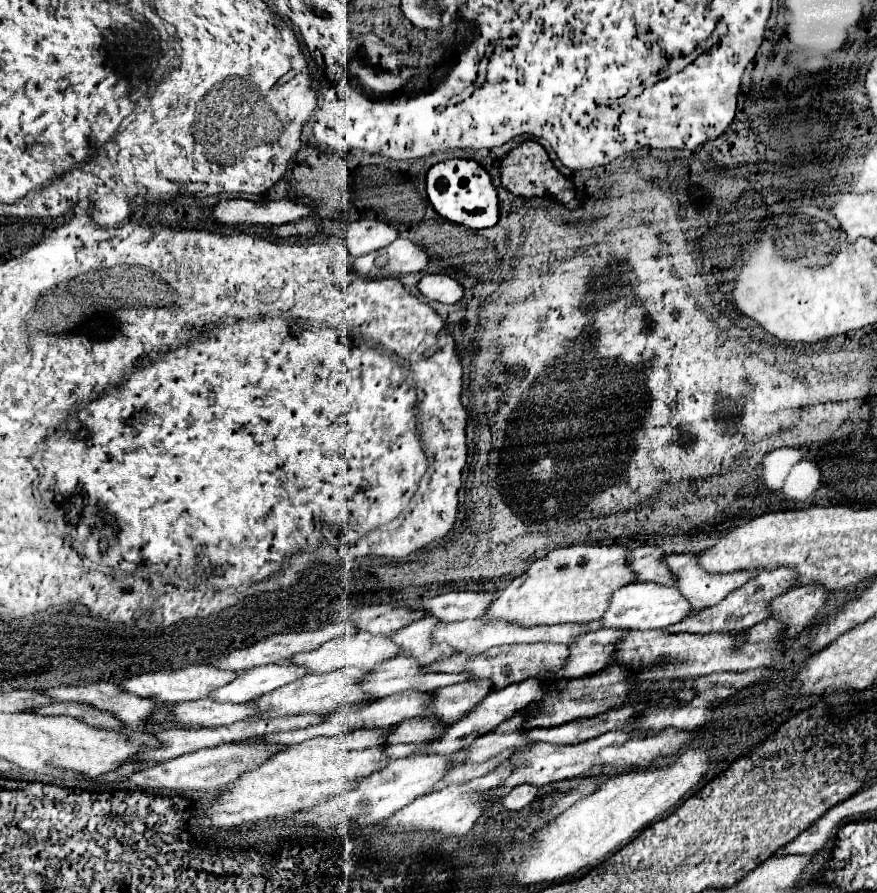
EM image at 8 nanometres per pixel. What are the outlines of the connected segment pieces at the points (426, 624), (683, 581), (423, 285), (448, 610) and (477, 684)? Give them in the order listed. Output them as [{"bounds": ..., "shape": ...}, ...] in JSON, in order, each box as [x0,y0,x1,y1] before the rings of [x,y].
[{"bounds":[390,616,456,664],"shape":[[[432,616],[412,622],[400,632],[394,632],[390,638],[412,658],[420,660],[422,664],[446,660],[456,656],[452,648],[444,648],[444,644],[432,644],[432,628],[436,628],[440,620],[432,620]]]},{"bounds":[666,546,758,608],"shape":[[[696,546],[694,552],[668,556],[666,564],[678,576],[678,588],[684,596],[688,596],[688,602],[694,608],[706,608],[718,604],[724,596],[744,586],[758,572],[758,570],[732,572],[732,574],[704,572],[704,568],[700,568],[696,560]]]},{"bounds":[418,274,464,304],"shape":[[[426,274],[420,276],[418,290],[428,298],[428,300],[438,300],[444,304],[456,304],[464,298],[464,288],[460,282],[446,274]]]},{"bounds":[416,590,492,622],"shape":[[[454,590],[444,592],[436,598],[426,598],[418,602],[416,608],[440,618],[442,622],[460,622],[468,618],[484,618],[484,608],[492,604],[492,594],[474,590]]]},{"bounds":[430,680,492,724],"shape":[[[466,680],[438,688],[432,692],[436,698],[430,704],[430,712],[438,714],[446,724],[454,724],[472,712],[472,708],[476,708],[476,704],[480,704],[488,692],[492,692],[490,680]]]}]

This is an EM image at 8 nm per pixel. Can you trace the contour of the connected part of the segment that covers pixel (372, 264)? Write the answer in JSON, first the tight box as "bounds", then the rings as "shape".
{"bounds":[354,238,430,276],"shape":[[[398,238],[388,248],[380,248],[372,254],[354,258],[354,270],[360,276],[398,276],[398,274],[422,274],[430,264],[428,254],[412,240]]]}

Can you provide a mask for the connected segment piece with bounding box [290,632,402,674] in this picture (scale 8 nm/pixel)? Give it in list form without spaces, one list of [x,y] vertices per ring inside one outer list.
[[[360,632],[354,638],[354,642],[350,638],[346,638],[346,636],[342,636],[342,638],[336,638],[336,640],[330,640],[330,642],[322,644],[318,650],[296,654],[290,662],[308,668],[310,674],[324,674],[324,672],[332,672],[332,670],[338,670],[338,668],[344,668],[344,666],[376,668],[384,660],[388,660],[392,656],[398,656],[398,654],[402,654],[400,648],[396,648],[396,644],[392,644],[392,640],[388,640],[388,636],[372,636],[368,632]]]

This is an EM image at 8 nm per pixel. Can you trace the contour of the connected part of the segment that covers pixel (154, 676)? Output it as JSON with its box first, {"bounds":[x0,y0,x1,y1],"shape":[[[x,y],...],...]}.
{"bounds":[122,666,238,702],"shape":[[[186,666],[182,670],[160,670],[160,672],[148,672],[148,674],[126,678],[122,682],[122,688],[140,698],[152,698],[158,702],[188,702],[188,700],[208,698],[212,690],[220,688],[226,682],[230,684],[236,676],[238,676],[236,672],[224,672],[214,666]]]}

